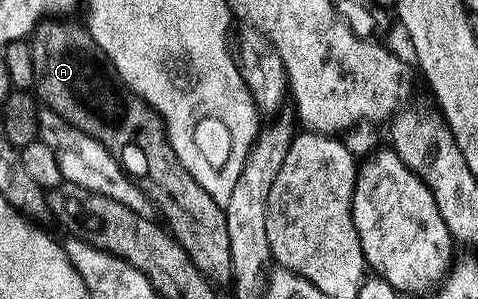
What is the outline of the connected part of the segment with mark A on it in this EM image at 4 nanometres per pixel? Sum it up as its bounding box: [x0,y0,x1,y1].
[29,16,234,283]

